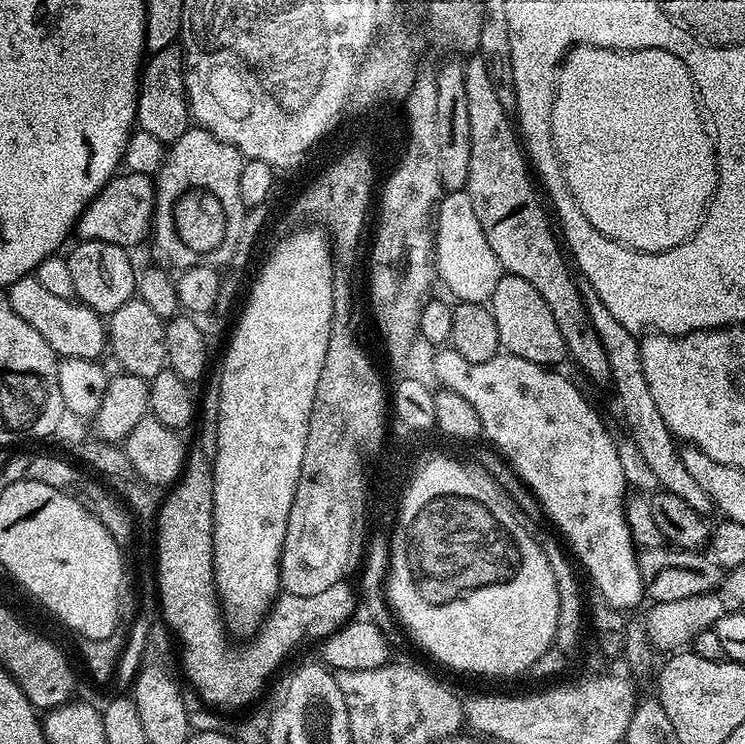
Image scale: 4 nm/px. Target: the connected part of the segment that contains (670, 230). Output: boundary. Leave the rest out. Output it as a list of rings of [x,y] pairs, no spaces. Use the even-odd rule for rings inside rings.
[[[577,45],[576,47],[573,47],[571,51],[565,55],[562,65],[558,70],[556,97],[554,98],[554,106],[552,107],[552,141],[556,147],[556,153],[560,159],[560,164],[564,167],[564,177],[566,178],[566,186],[570,186],[570,194],[574,194],[574,198],[578,202],[578,206],[582,206],[582,214],[586,214],[586,218],[590,222],[590,226],[594,226],[594,230],[598,230],[602,233],[607,240],[613,240],[619,244],[624,244],[626,247],[634,249],[635,252],[665,252],[674,246],[686,243],[687,240],[698,230],[698,226],[701,222],[704,221],[704,215],[708,213],[708,203],[712,201],[712,196],[716,192],[716,137],[710,131],[709,125],[706,123],[706,112],[702,107],[700,94],[696,90],[696,83],[690,74],[690,70],[682,61],[680,61],[680,59],[666,50],[647,48],[646,50],[619,52],[616,49],[604,46]]]

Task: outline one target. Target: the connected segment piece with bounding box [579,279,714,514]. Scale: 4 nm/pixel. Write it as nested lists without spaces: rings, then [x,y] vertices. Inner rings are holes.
[[[586,279],[579,281],[582,302],[586,306],[586,314],[598,334],[598,342],[606,350],[606,356],[610,358],[610,368],[612,370],[611,387],[616,387],[616,400],[620,403],[620,412],[624,415],[624,420],[628,423],[627,430],[633,442],[636,443],[636,450],[639,459],[646,467],[652,471],[652,476],[657,480],[659,487],[670,494],[678,494],[678,498],[684,499],[689,506],[694,506],[694,510],[705,514],[713,511],[714,505],[710,494],[694,482],[694,477],[688,473],[686,466],[682,466],[680,448],[677,437],[672,435],[672,431],[662,422],[662,413],[658,411],[658,405],[654,403],[654,394],[650,394],[650,386],[646,386],[646,374],[642,374],[642,354],[640,353],[640,340],[637,333],[626,330],[614,314],[610,314],[602,298],[594,291],[594,286]]]

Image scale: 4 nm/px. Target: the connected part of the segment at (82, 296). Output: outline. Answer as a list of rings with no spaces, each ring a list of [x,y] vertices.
[[[80,240],[66,259],[70,266],[70,279],[74,281],[75,299],[79,303],[99,312],[107,318],[118,306],[126,306],[137,295],[136,268],[132,265],[129,249],[102,242],[101,240]]]

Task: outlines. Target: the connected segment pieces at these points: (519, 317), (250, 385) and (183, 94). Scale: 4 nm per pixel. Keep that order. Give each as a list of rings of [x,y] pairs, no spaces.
[[[501,275],[498,286],[494,286],[490,307],[494,322],[498,322],[498,338],[505,353],[545,366],[560,366],[566,360],[562,330],[558,330],[558,322],[554,322],[550,306],[542,302],[542,294],[538,294],[526,278]]]
[[[301,226],[285,235],[284,241],[268,256],[268,261],[260,268],[252,289],[248,292],[248,305],[232,332],[232,341],[224,352],[224,369],[220,372],[218,387],[220,390],[220,409],[218,410],[218,446],[213,459],[213,570],[215,572],[216,595],[222,605],[222,616],[227,627],[236,632],[257,631],[261,618],[267,616],[272,601],[281,591],[280,556],[283,553],[283,540],[287,534],[287,523],[290,522],[291,504],[295,498],[295,488],[299,485],[302,462],[306,454],[307,432],[310,426],[311,406],[314,402],[318,378],[322,374],[322,366],[326,362],[326,350],[332,333],[332,307],[336,297],[336,268],[334,252],[330,240],[316,226]]]
[[[173,46],[158,50],[147,57],[140,74],[140,93],[136,103],[136,124],[139,131],[154,134],[158,142],[170,146],[190,127],[188,91],[184,81],[184,50]]]

